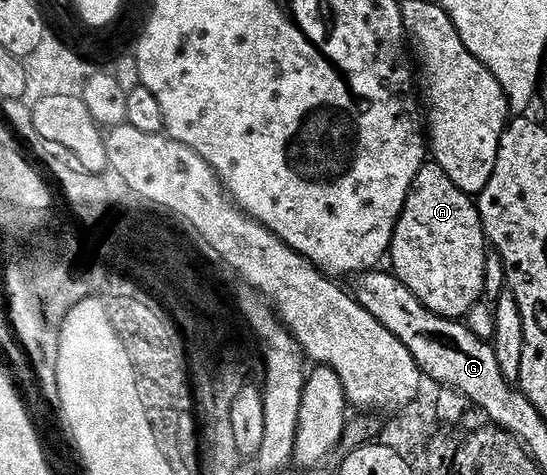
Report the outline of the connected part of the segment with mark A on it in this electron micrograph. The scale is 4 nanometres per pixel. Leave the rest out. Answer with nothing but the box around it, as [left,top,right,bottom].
[388,164,488,320]

